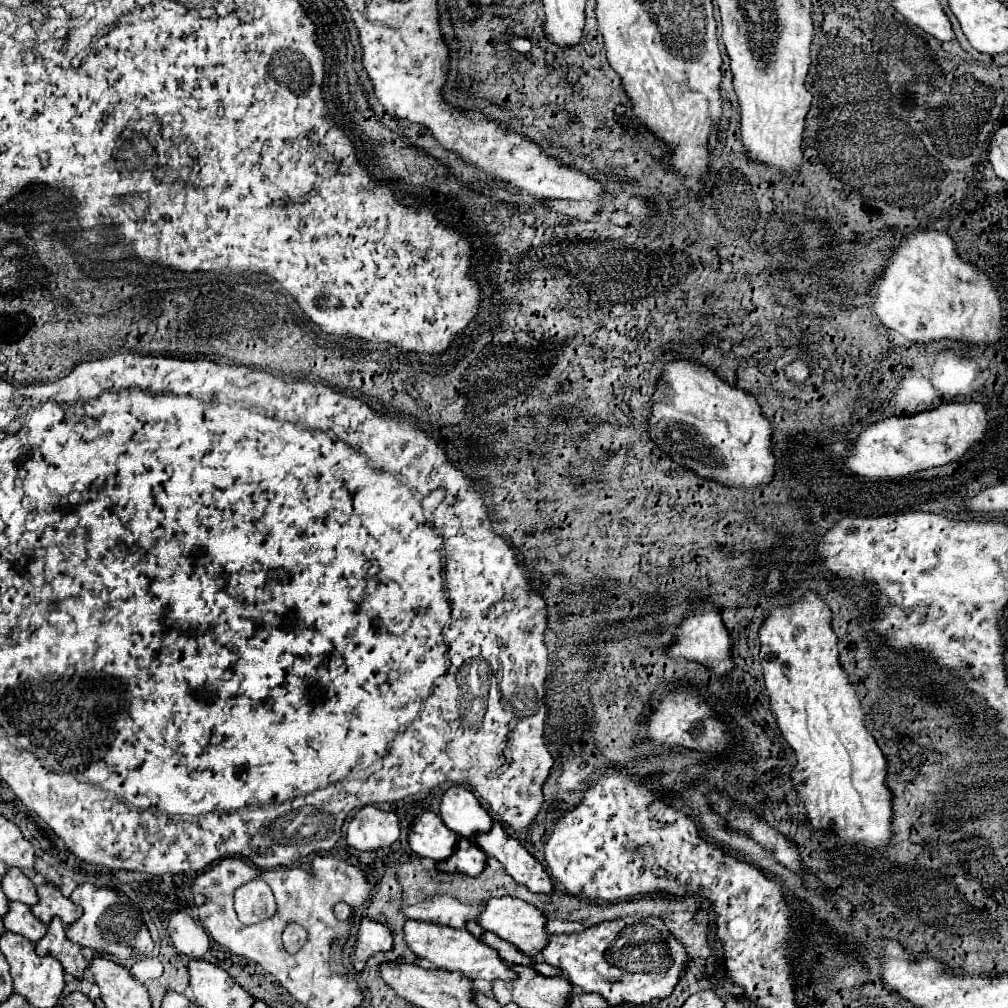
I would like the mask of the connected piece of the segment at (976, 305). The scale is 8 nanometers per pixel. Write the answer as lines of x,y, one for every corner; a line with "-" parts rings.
934,230
914,232
896,246
874,284
874,310
886,328
912,342
954,340
966,346
994,344
1006,326
1000,292
974,262
960,258
954,240

